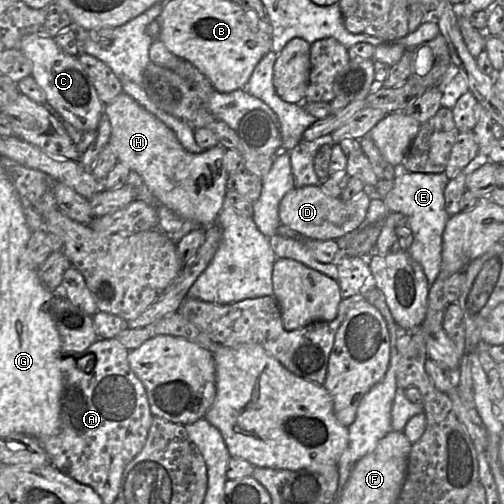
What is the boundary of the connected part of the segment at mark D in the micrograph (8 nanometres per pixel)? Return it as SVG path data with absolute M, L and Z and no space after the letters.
M320 185L294 187L279 204L279 219L282 225L297 232L303 239L337 240L361 225L366 218L371 199L367 189L353 199L343 201L329 196Z

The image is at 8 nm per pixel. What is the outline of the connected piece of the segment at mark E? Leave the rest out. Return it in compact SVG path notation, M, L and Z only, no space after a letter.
M398 169L392 190L384 199L389 212L399 212L406 216L406 226L413 234L413 242L407 250L418 262L426 275L429 285L434 283L441 270L442 236L451 216L445 210L444 189L449 178L442 173L414 173Z

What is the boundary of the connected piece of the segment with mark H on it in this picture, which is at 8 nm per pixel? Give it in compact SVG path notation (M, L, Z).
M123 91L104 106L104 113L111 124L109 145L118 161L136 171L163 205L203 227L216 222L227 191L224 147L216 145L201 153L187 151L172 129Z

